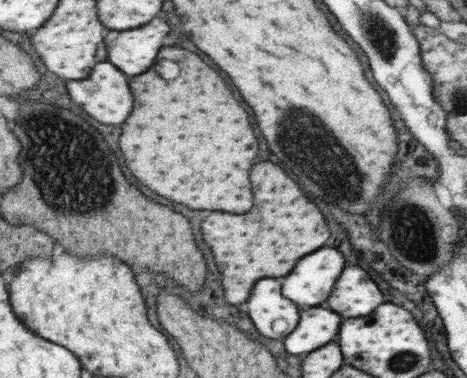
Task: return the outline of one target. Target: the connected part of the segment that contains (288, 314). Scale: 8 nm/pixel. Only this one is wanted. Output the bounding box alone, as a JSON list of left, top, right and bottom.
[248,279,300,339]

